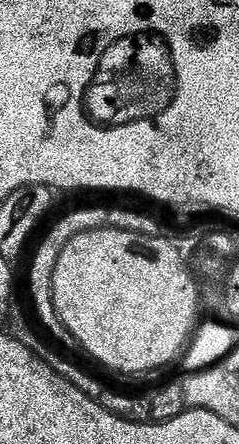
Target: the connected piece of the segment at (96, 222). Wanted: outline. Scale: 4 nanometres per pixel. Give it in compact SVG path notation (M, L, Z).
M77 207L74 211L69 211L49 232L45 235L45 240L37 247L37 252L33 255L33 260L29 263L29 295L33 298L33 307L37 310L37 319L45 326L44 334L48 336L54 344L62 343L71 349L77 347L77 339L66 329L59 313L53 304L53 278L55 277L55 265L59 261L59 253L79 233L87 233L95 229L123 229L124 231L134 231L144 235L161 235L163 229L149 215L140 215L137 211L124 211L121 207Z

